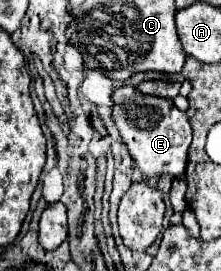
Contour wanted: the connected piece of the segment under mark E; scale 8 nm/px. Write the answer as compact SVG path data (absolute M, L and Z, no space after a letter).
M125 85L113 93L113 121L141 173L151 179L159 175L179 177L187 167L187 151L191 145L191 125L183 111L171 99L143 95L137 87Z

